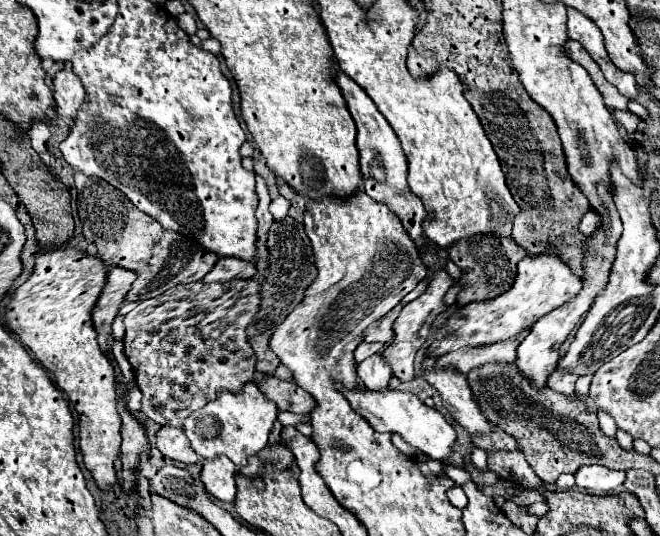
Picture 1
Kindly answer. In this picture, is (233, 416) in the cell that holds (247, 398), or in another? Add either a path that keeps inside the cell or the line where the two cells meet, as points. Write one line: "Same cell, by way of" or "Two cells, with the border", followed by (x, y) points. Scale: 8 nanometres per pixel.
Same cell, by way of (247, 410)

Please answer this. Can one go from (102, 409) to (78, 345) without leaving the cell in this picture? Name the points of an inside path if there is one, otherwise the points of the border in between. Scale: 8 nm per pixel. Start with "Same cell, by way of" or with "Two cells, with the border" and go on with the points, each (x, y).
Same cell, by way of (104, 407)

